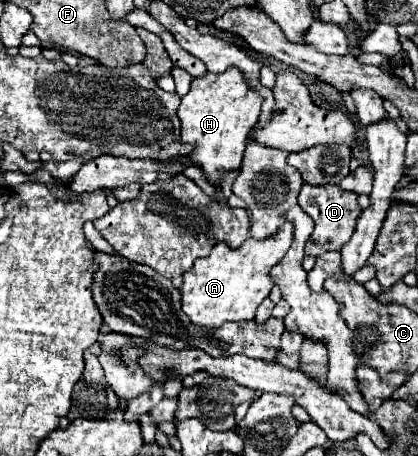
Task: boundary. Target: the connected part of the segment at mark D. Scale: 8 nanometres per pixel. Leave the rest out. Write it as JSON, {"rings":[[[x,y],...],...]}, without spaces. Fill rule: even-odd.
{"rings":[[[304,185],[304,211],[314,219],[314,231],[305,244],[305,254],[318,257],[328,251],[340,251],[340,247],[352,237],[362,207],[358,205],[358,195],[342,191],[338,185]]]}

